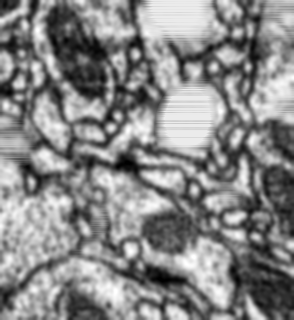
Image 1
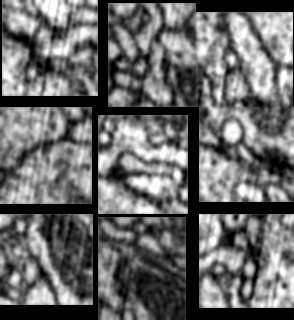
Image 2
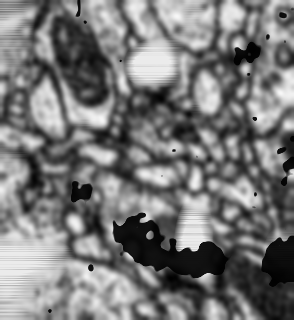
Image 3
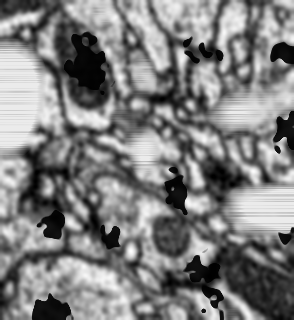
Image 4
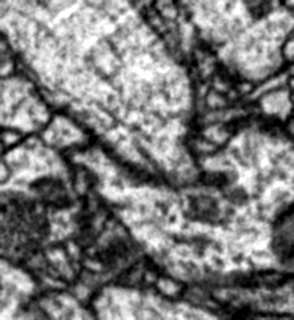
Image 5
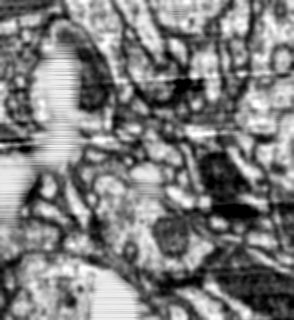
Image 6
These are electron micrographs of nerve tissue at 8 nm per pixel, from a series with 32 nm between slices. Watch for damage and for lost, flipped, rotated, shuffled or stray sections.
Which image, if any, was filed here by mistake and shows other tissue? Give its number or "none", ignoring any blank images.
5

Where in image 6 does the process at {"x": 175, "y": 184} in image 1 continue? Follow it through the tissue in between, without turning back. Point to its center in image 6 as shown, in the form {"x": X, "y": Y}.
{"x": 158, "y": 174}

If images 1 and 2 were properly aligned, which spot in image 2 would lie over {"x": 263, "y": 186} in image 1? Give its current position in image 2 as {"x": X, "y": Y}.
{"x": 174, "y": 82}

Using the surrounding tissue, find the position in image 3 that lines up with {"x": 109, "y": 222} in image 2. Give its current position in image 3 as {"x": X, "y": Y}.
{"x": 217, "y": 219}

